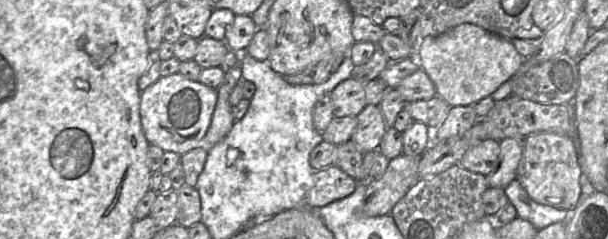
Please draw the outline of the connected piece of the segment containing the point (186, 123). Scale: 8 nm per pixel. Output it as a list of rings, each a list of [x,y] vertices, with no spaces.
[[[180,73],[161,76],[141,92],[140,118],[149,144],[183,155],[201,147],[217,103],[217,89],[191,81]]]

